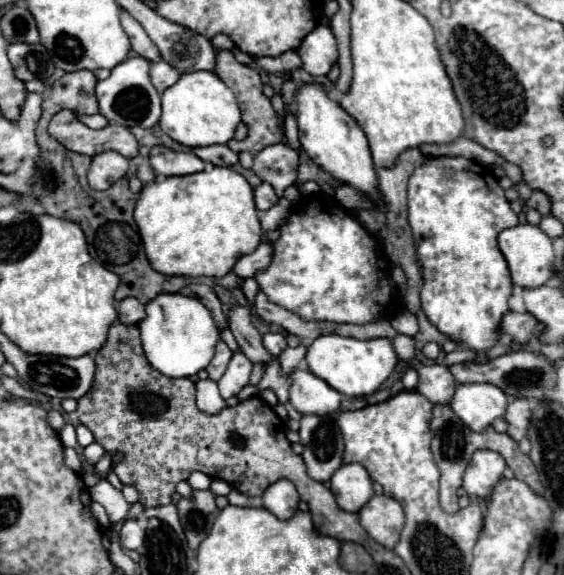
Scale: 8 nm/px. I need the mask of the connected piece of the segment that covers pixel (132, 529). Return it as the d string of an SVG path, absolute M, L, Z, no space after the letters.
M134 519L124 521L120 531L120 545L126 549L138 549L142 547L142 543L144 543L144 529L140 527L140 523Z

